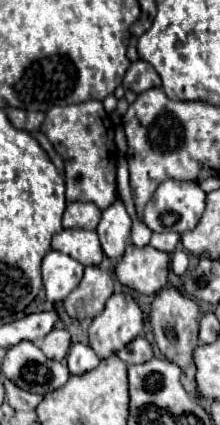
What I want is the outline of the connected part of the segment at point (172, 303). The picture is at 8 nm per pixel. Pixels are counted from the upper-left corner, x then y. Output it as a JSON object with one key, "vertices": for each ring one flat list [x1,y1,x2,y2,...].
{"vertices":[[176,287,170,289,162,289,156,293,156,299,152,301,152,311,150,311,150,323,152,323,152,331,154,331,154,339,156,345,160,349,160,353,176,363,182,369,182,385,190,395,196,395,196,381,194,381,194,373,196,373,196,365,192,361,192,349,198,345,198,303,188,297,186,293,182,293]]}

